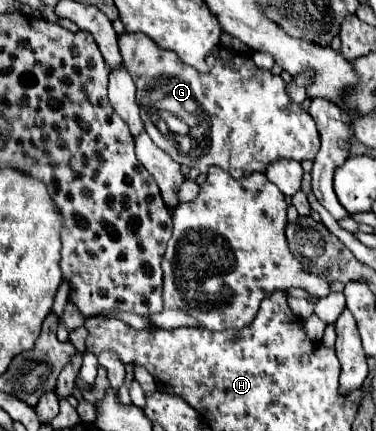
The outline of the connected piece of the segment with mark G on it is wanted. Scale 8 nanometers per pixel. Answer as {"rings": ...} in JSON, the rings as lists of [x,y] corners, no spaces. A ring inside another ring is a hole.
{"rings":[[[121,33],[117,35],[117,43],[125,69],[137,87],[137,105],[141,107],[145,131],[177,163],[195,167],[201,173],[217,165],[229,171],[233,179],[243,179],[257,171],[265,173],[267,165],[277,159],[295,159],[299,163],[315,159],[319,133],[311,115],[303,105],[287,97],[281,77],[259,69],[251,57],[219,47],[209,73],[199,73],[181,63],[173,51],[159,49],[147,35]],[[159,121],[167,123],[169,135],[189,135],[195,141],[193,149],[181,153],[179,143],[159,131]]]}

